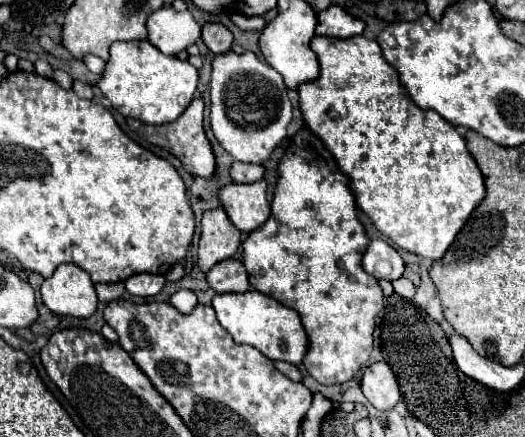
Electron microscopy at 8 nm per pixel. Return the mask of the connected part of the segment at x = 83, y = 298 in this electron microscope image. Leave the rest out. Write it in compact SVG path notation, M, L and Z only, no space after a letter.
M61 264L51 278L41 284L43 304L55 314L87 318L97 310L97 294L87 272L77 264Z

